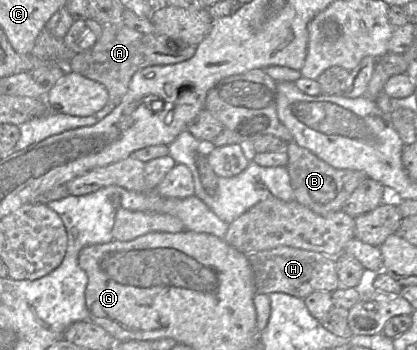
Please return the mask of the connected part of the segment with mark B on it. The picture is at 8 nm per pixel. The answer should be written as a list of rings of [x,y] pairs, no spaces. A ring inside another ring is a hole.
[[[295,142],[288,143],[287,154],[286,168],[295,200],[320,215],[342,210],[344,203],[353,191],[367,178],[367,175],[362,171],[332,167],[310,150]]]

